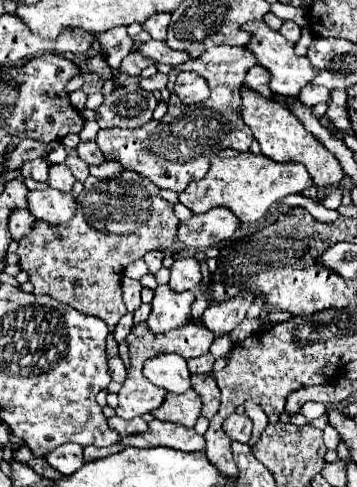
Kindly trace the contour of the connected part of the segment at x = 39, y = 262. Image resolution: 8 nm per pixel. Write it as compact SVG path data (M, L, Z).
M122 170L114 178L88 176L84 190L76 198L76 216L70 222L58 226L38 220L32 226L32 232L20 240L16 250L18 266L30 276L34 294L48 294L80 312L98 316L108 324L110 330L114 330L118 320L126 314L126 306L122 302L122 270L150 250L168 250L176 240L178 224L180 220L174 216L174 204L162 200L160 188L148 178L128 170Z

